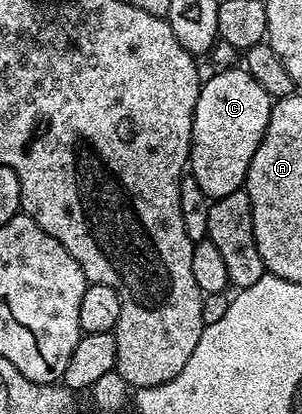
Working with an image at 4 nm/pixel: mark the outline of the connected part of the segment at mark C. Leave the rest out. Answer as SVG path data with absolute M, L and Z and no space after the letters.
M245 68L219 70L213 80L200 85L191 117L190 177L201 184L208 199L224 198L244 189L253 152L265 136L273 100Z

